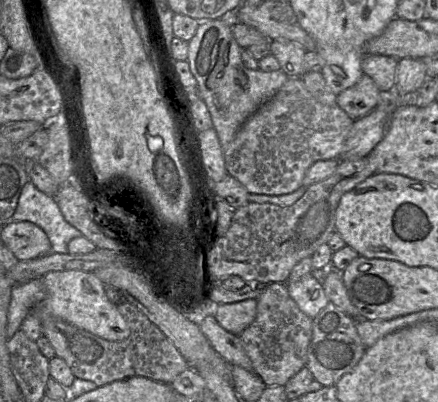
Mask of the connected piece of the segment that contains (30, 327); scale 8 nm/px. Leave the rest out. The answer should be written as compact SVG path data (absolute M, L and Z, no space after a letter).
M80 270L49 272L42 280L45 298L33 307L20 327L30 340L37 341L43 335L41 321L48 316L61 318L108 341L122 341L130 335L130 329L117 305L108 300L103 282L93 272Z

